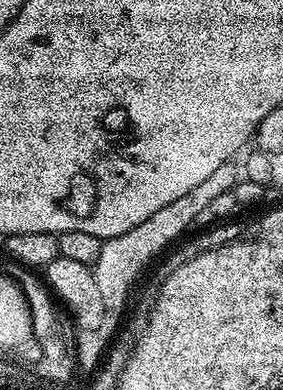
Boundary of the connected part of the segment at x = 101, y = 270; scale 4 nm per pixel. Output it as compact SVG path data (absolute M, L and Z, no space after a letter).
M230 161L219 165L219 169L214 169L201 184L195 185L195 189L190 189L184 197L178 197L177 200L171 201L171 205L163 205L163 209L151 213L151 217L147 217L147 221L135 225L135 229L127 229L127 233L119 233L119 237L111 237L102 242L99 257L92 268L106 312L113 313L113 311L123 310L125 302L129 299L129 290L132 289L133 282L140 277L141 270L153 258L156 260L162 252L172 248L182 238L180 235L193 227L195 216L210 201L215 201L215 197L227 193L227 189L231 189L239 182L239 167L238 164L237 167L235 164L236 162Z

